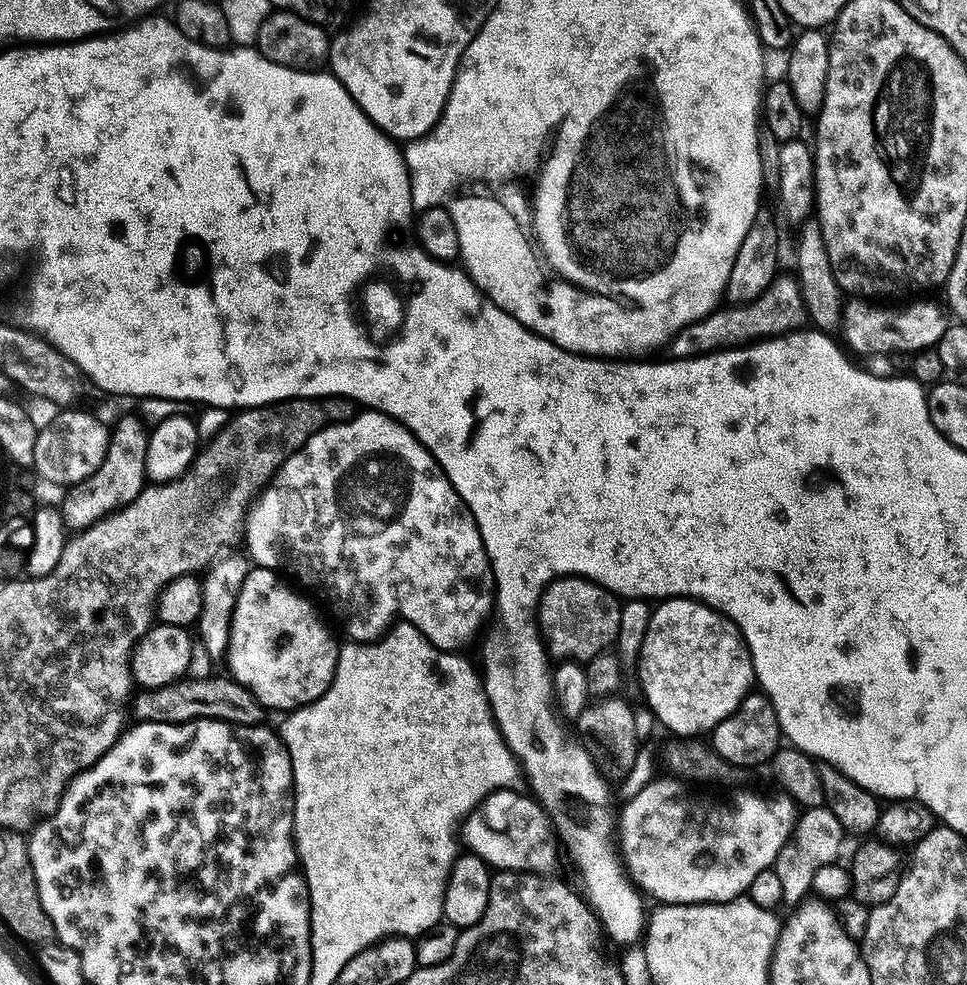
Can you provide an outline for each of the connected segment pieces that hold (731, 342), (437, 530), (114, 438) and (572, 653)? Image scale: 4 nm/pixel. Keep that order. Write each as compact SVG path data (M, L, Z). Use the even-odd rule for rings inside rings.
M780 274L753 300L717 307L703 320L686 326L673 338L670 351L675 359L685 360L691 356L705 356L707 352L719 352L721 348L738 348L757 340L783 336L786 332L803 329L805 324L806 313L800 286L791 275Z
M360 410L355 416L343 422L333 422L321 432L315 432L298 451L290 458L286 458L284 465L277 470L270 482L264 485L262 491L252 501L244 522L242 540L243 543L248 543L246 552L255 567L270 568L273 572L279 572L293 581L296 579L295 583L301 589L313 588L332 607L333 614L340 619L340 624L348 635L345 637L352 642L371 642L381 639L399 618L414 625L436 647L446 652L456 652L463 649L460 647L470 643L476 635L477 637L481 635L485 627L484 619L487 616L491 617L494 612L492 565L488 563L482 534L470 510L464 505L444 471L440 469L440 463L432 456L432 451L422 446L422 442L418 442L416 435L407 426L394 417L387 416L385 412Z
M137 415L122 417L110 432L108 442L108 450L106 458L102 458L102 466L98 466L98 470L94 470L94 474L90 474L90 478L86 478L82 482L71 485L67 489L68 492L64 496L64 501L58 504L60 515L64 517L64 526L68 530L83 530L92 527L98 523L104 516L111 515L118 508L134 502L134 498L138 498L138 494L146 487L146 446L148 445L149 429L145 427L142 420Z
M562 576L552 581L535 609L545 649L556 662L587 662L613 647L620 625L621 601L601 584L583 576Z

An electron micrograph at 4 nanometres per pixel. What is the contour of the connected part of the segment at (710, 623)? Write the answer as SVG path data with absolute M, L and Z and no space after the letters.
M677 596L661 600L652 609L650 626L646 626L646 638L638 657L640 664L640 688L644 691L643 703L651 710L653 717L664 728L672 731L676 738L696 738L722 722L753 691L756 671L752 665L752 655L746 646L740 628L723 612L703 604L700 600L689 600L687 596Z

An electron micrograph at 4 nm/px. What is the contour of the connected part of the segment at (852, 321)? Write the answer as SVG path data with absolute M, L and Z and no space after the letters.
M852 298L843 305L842 333L848 342L847 347L853 353L861 352L864 356L880 356L883 352L908 352L907 354L915 354L931 349L935 346L946 327L946 319L944 320L945 309L939 308L936 304L931 304L928 300L920 300L924 298L916 298L913 304L908 304L905 308L883 308L883 303L873 302L868 298Z

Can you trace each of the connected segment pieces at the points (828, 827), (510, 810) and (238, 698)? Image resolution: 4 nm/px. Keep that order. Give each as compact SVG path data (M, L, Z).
M827 806L805 809L797 817L791 838L783 844L773 864L782 887L782 902L787 907L795 907L809 895L818 869L839 859L843 838L846 838L846 833Z
M502 788L485 798L482 803L468 815L462 825L462 840L469 844L471 855L480 856L488 863L489 869L506 872L536 872L540 876L555 873L556 848L558 852L558 836L548 819L548 813L539 800L523 791Z
M213 674L205 680L181 678L161 688L140 690L131 697L130 710L145 724L184 724L188 720L225 720L228 724L259 724L266 709L246 686L227 675Z

